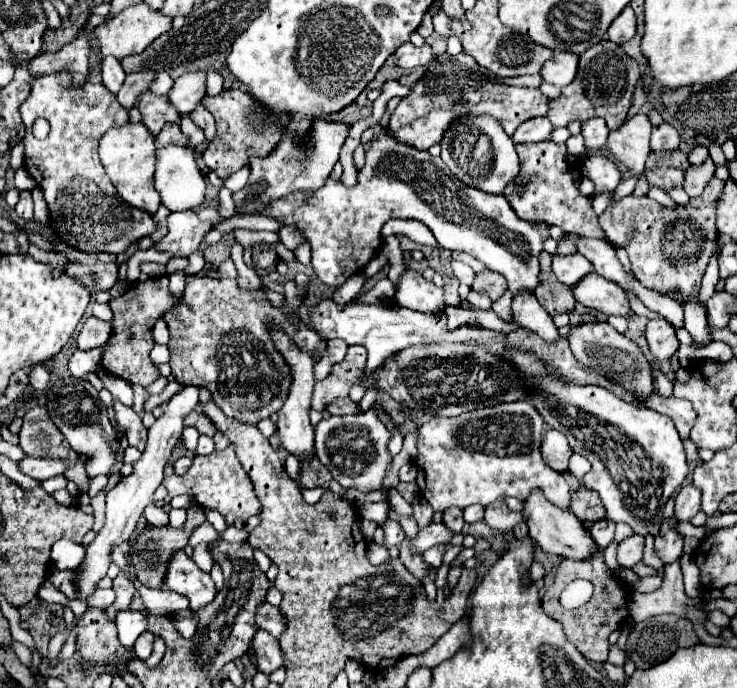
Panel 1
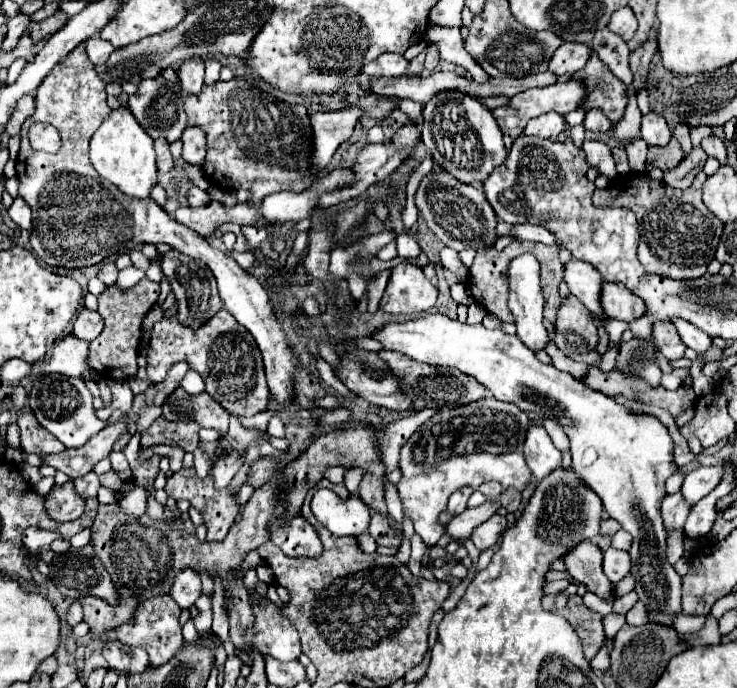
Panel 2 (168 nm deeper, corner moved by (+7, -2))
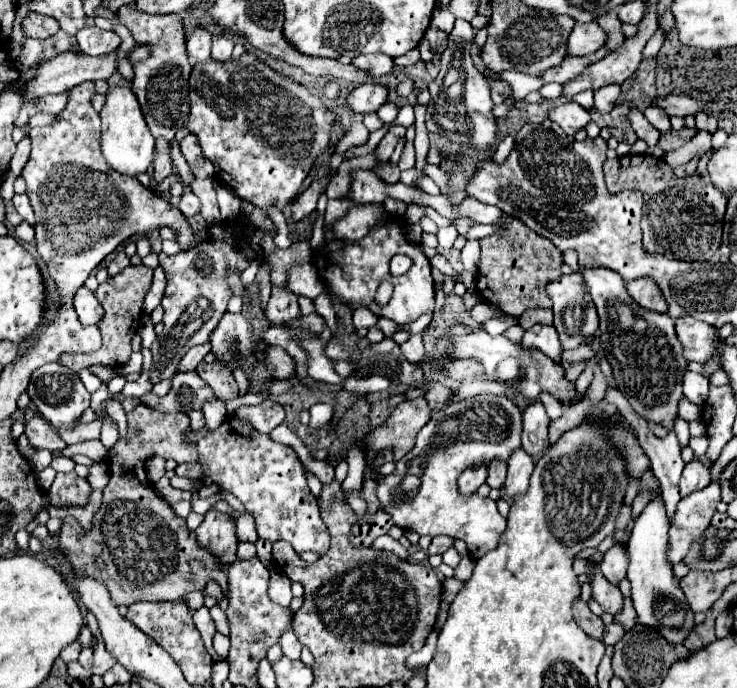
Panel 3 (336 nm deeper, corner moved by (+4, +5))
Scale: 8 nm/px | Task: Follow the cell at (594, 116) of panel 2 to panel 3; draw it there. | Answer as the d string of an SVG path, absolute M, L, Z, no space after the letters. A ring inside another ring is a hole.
M606 85L606 87L600 87L596 93L594 93L594 107L596 111L600 113L610 113L620 97L620 91L622 87L620 85Z

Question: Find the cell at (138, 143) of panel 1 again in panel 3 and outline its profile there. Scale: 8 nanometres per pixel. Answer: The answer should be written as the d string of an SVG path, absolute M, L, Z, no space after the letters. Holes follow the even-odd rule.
M110 87L106 93L104 109L100 111L102 117L102 153L108 159L110 167L116 171L136 177L138 173L146 173L152 163L154 153L154 139L148 131L144 115L140 111L138 99L130 87Z

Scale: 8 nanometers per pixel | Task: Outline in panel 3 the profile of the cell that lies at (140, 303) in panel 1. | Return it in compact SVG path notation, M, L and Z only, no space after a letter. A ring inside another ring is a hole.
M130 265L124 271L120 271L118 275L108 277L104 283L100 283L100 287L96 289L96 297L104 307L104 317L98 325L98 329L102 333L102 347L94 353L88 353L88 355L72 355L72 353L60 355L58 363L72 369L74 373L80 373L82 369L92 367L92 365L122 367L132 353L130 341L138 329L138 323L142 317L142 303L144 303L144 297L148 293L150 285L152 285L152 269L148 269L144 265Z

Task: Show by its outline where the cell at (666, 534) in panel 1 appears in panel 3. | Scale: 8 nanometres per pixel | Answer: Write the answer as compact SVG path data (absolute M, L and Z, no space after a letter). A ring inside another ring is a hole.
M694 459L684 467L684 473L682 473L682 479L680 479L680 495L684 497L684 495L690 495L692 491L704 489L712 481L714 479L710 475L710 465L702 463L700 459Z

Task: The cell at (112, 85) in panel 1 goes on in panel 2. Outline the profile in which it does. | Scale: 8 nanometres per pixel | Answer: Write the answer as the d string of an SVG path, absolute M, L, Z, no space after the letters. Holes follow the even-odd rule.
M91 36L89 40L85 40L85 46L87 46L87 54L93 64L105 64L109 54L115 50L109 42L101 40L99 36Z

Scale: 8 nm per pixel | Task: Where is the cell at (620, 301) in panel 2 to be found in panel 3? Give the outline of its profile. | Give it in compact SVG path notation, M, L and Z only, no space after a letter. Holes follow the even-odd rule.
M640 277L640 279L628 281L626 287L628 287L628 293L636 299L636 303L640 303L644 309L652 309L658 313L668 311L668 303L664 301L662 291L654 279Z

